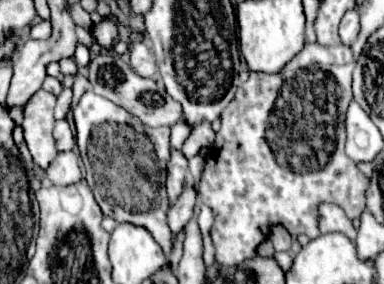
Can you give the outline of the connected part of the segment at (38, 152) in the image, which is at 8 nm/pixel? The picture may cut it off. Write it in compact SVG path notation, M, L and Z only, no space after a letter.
M38 90L24 106L24 140L34 158L34 164L42 170L46 170L58 154L52 138L54 104L56 96L48 94L46 90Z

